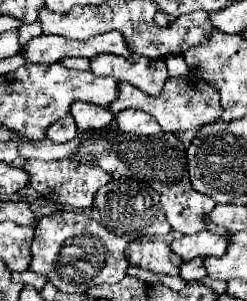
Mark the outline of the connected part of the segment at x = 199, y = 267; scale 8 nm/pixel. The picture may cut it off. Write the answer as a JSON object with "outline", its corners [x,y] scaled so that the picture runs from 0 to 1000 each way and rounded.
{"outline":[[[806,850],[806,857],[789,857],[789,864],[741,870],[725,917],[733,917],[741,930],[765,930],[765,937],[773,937],[773,930],[814,930],[822,917],[838,917],[838,904],[830,904],[830,890],[822,890],[822,857]]]}

